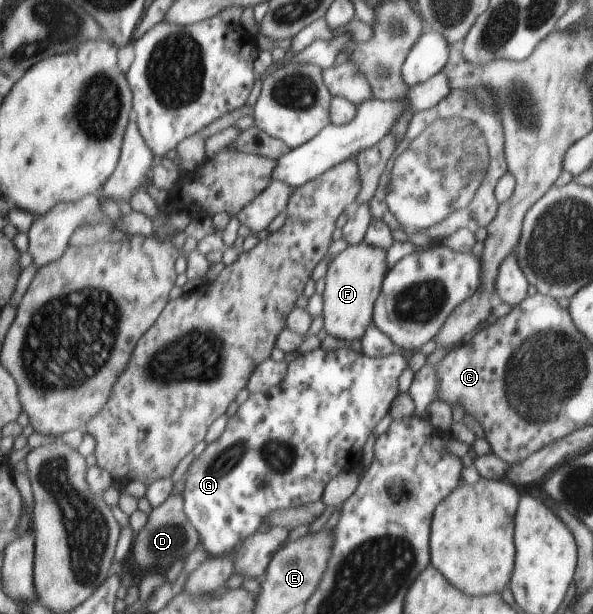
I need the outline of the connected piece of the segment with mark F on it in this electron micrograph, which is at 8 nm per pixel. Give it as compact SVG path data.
M361 242L347 246L329 261L321 294L323 328L327 335L342 340L347 345L363 338L362 333L370 323L370 315L373 315L372 303L379 298L378 291L381 291L380 281L386 271L385 253L384 248L369 247Z

